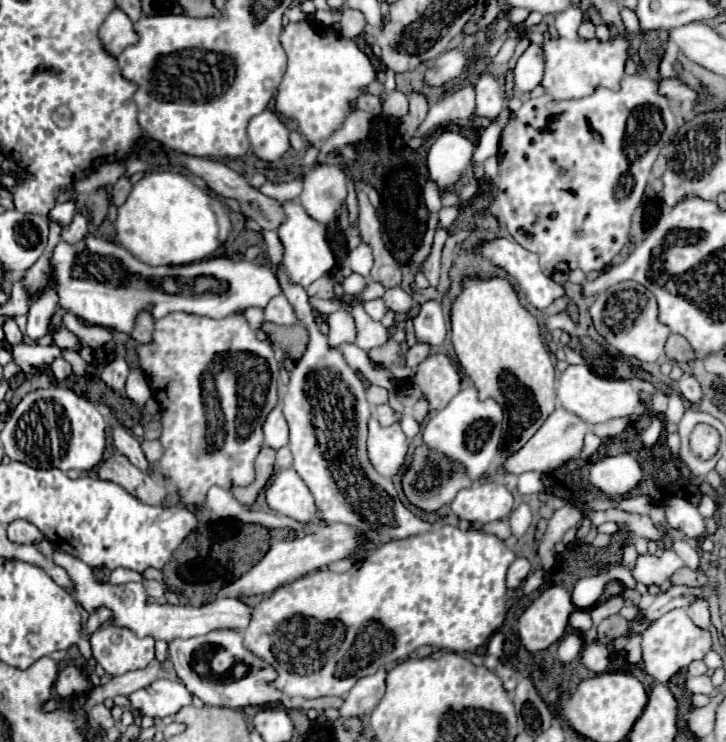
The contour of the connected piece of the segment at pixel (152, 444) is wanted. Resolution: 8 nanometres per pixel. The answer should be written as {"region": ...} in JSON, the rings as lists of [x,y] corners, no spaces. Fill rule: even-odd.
{"region":[[[143,441],[143,453],[149,459],[149,463],[157,463],[163,455],[163,447],[159,441]]]}

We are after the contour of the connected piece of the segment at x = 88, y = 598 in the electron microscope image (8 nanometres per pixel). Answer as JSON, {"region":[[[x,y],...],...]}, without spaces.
{"region":[[[55,551],[53,553],[53,561],[57,565],[61,565],[67,573],[69,579],[73,583],[71,587],[71,595],[75,597],[75,601],[87,611],[87,613],[95,613],[101,607],[107,607],[111,611],[111,621],[105,623],[107,625],[115,625],[115,627],[127,627],[131,629],[137,637],[145,637],[151,635],[155,639],[163,639],[163,641],[173,641],[177,637],[195,637],[195,635],[205,635],[209,631],[215,629],[235,629],[235,631],[243,631],[249,625],[251,619],[251,609],[241,601],[241,599],[215,599],[213,603],[207,603],[203,607],[185,607],[185,605],[159,605],[159,603],[149,603],[147,601],[147,593],[143,589],[141,583],[125,583],[125,585],[111,585],[111,583],[103,583],[97,581],[93,577],[93,569],[89,569],[87,563],[83,563],[81,559],[63,553],[63,551]]]}

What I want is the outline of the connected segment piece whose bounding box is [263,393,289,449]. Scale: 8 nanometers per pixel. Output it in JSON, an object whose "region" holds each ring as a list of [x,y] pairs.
{"region":[[[279,393],[277,407],[273,407],[273,411],[269,411],[269,415],[265,417],[263,435],[265,435],[265,445],[273,449],[285,447],[289,443],[289,427],[281,415],[281,393]]]}

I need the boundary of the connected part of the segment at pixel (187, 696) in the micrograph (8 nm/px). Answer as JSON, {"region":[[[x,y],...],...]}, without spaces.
{"region":[[[157,679],[149,687],[135,691],[129,695],[129,711],[141,713],[147,717],[167,717],[175,715],[181,707],[191,705],[191,693],[179,681]]]}

